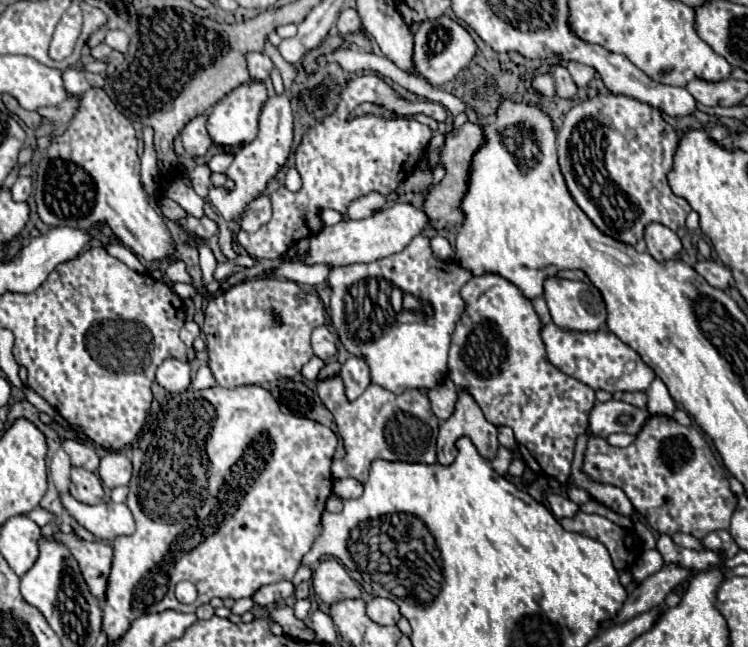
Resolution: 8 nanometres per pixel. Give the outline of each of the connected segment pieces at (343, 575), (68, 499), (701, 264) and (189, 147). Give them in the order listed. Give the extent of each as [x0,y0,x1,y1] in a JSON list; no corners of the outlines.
[[312,558,360,604],[60,492,136,540],[694,260,732,290],[182,116,212,156]]

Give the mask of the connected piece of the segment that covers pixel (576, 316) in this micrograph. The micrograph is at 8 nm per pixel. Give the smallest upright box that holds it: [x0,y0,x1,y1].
[544,278,606,332]

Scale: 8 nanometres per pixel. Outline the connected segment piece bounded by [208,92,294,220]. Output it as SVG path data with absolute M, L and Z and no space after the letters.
M288 92L274 94L272 98L268 98L260 114L260 130L258 130L256 140L240 146L234 156L232 166L226 170L226 178L234 182L234 188L224 188L224 186L214 188L212 186L208 192L208 200L212 202L216 210L220 210L220 214L226 220L240 218L244 214L246 204L254 200L258 194L262 194L268 180L276 176L276 172L282 168L282 164L288 158L290 146L292 146L292 126L294 126L294 114L292 114L292 98L288 96Z

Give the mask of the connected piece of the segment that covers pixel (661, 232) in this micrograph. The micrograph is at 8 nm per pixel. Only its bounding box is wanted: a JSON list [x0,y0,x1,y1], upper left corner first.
[644,222,682,262]

